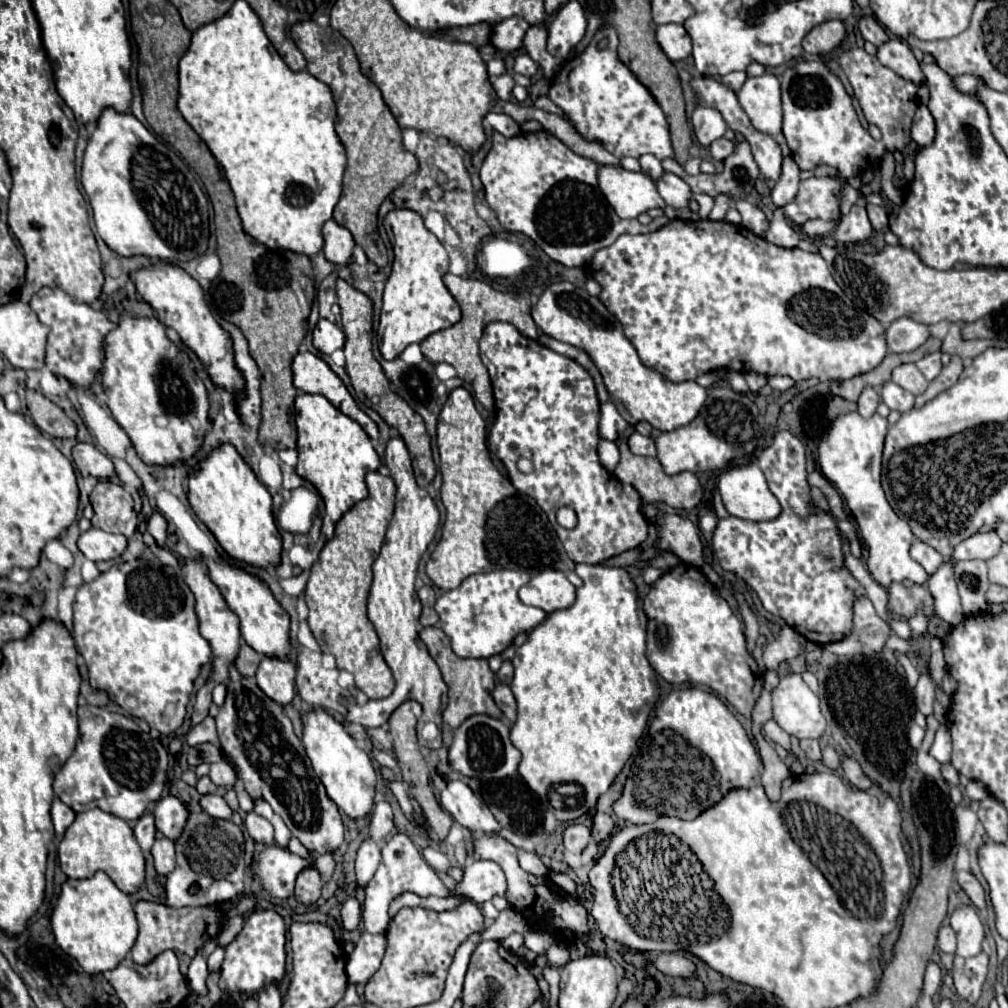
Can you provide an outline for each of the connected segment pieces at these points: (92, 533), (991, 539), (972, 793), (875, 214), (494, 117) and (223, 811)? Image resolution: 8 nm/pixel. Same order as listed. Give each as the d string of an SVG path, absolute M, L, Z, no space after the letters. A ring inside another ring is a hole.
M91 528L79 536L77 546L85 554L85 558L89 558L91 562L101 562L121 556L127 548L127 538L123 534L111 534L99 528Z
M987 532L987 534L973 534L971 538L963 540L957 548L953 558L955 560L989 560L997 554L1001 548L1001 538L997 532Z
M971 782L971 786L969 786L969 794L967 794L971 800L985 800L987 796L989 796L989 790L981 784L981 782Z
M867 204L867 214L869 214L869 220L871 220L871 224L873 224L873 228L877 232L885 232L887 230L887 210L883 206Z
M489 112L489 114L485 116L485 120L487 120L499 134L503 134L503 136L507 136L507 138L517 136L517 134L521 132L519 124L517 124L511 116L507 116L507 114L495 114L495 112Z
M205 794L205 796L201 796L199 806L203 808L203 812L207 812L213 818L229 820L231 814L233 814L231 808L227 806L227 802L223 800L223 796L219 796L219 794Z

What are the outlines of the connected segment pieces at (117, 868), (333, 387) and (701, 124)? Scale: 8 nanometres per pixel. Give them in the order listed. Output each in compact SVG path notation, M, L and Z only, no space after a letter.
M99 808L77 814L73 826L69 826L59 844L59 862L61 870L75 880L91 878L97 870L103 870L125 894L137 892L145 882L145 858L133 836L133 828L119 816Z
M301 352L293 360L293 382L299 390L309 392L309 394L323 394L337 406L343 414L353 418L363 426L363 430L371 436L371 440L379 438L377 424L357 406L355 398L349 394L341 378L329 368L329 364L311 354L311 352Z
M695 106L693 114L691 114L691 124L693 124L693 132L697 136L697 142L705 148L713 140L721 138L727 130L727 124L725 124L721 112L715 108L709 108L709 106Z

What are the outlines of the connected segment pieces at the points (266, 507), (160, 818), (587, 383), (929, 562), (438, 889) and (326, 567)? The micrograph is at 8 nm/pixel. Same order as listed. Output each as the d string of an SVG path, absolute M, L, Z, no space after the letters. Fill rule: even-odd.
M223 444L221 448L213 450L207 460L199 464L199 470L195 470L189 476L189 504L197 518L211 530L211 534L217 538L221 548L235 560L257 566L257 568L275 568L281 564L281 534L275 524L273 508L271 508L271 494L269 490L257 480L253 470L243 462L239 452L231 444Z
M167 796L167 798L159 800L153 814L155 814L157 830L171 840L177 840L181 836L185 822L189 818L187 806L175 796Z
M493 322L485 328L481 338L481 360L491 374L497 408L497 418L487 440L489 450L507 466L513 486L535 498L537 504L545 510L547 518L553 522L553 528L567 550L567 556L573 562L601 564L603 560L617 556L625 550L633 550L641 542L645 542L649 524L641 512L641 498L637 490L629 486L629 496L625 496L623 484L617 482L617 478L611 476L597 458L599 400L589 372L575 360L553 352L537 340L525 338L513 324L507 322ZM519 458L529 458L533 462L535 468L531 474L523 474L517 470ZM561 506L569 506L575 510L579 522L573 530L561 528L557 524L555 512Z
M917 540L911 546L911 558L917 560L925 568L927 574L937 572L937 568L943 564L943 556L941 554L937 554L931 546L925 546L923 542L917 542Z
M395 834L383 848L381 848L381 862L379 868L375 872L375 876L371 878L369 886L367 886L367 898L363 904L363 926L367 932L371 934L381 934L387 930L389 926L389 904L405 894L405 892L413 892L419 896L439 896L439 898L447 898L451 894L451 890L441 882L439 874L423 860L421 852L415 848L415 844L409 840L409 836L405 834Z
M379 472L367 474L369 496L357 502L337 524L335 534L321 548L305 588L305 602L309 608L309 626L315 634L321 652L337 658L337 668L355 676L355 686L369 698L385 698L393 692L395 680L391 668L385 664L379 650L379 638L367 618L367 596L373 580L373 562L381 550L389 516L395 508L395 482L391 476Z

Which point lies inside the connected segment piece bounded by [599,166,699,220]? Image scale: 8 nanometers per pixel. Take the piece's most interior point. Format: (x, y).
(630, 193)

